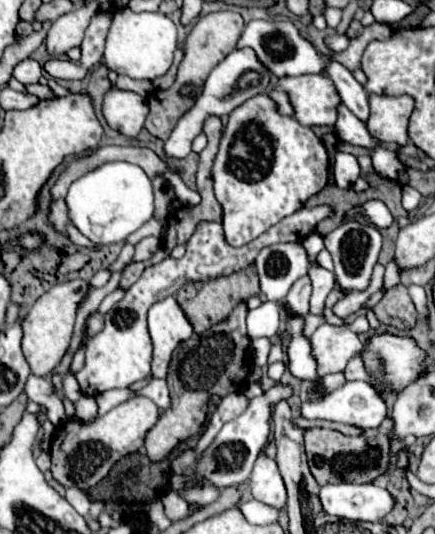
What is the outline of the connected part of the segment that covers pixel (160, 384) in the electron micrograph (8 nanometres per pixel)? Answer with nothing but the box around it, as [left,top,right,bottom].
[136,379,170,411]

